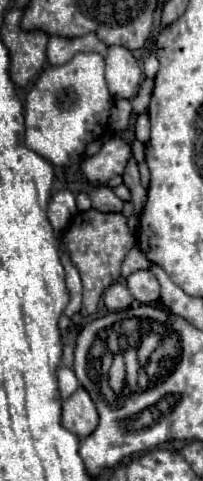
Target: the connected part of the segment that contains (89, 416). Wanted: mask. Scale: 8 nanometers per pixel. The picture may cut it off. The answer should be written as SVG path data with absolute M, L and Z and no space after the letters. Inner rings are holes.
M80 386L62 406L62 424L80 438L86 438L98 426L98 412L90 394Z

